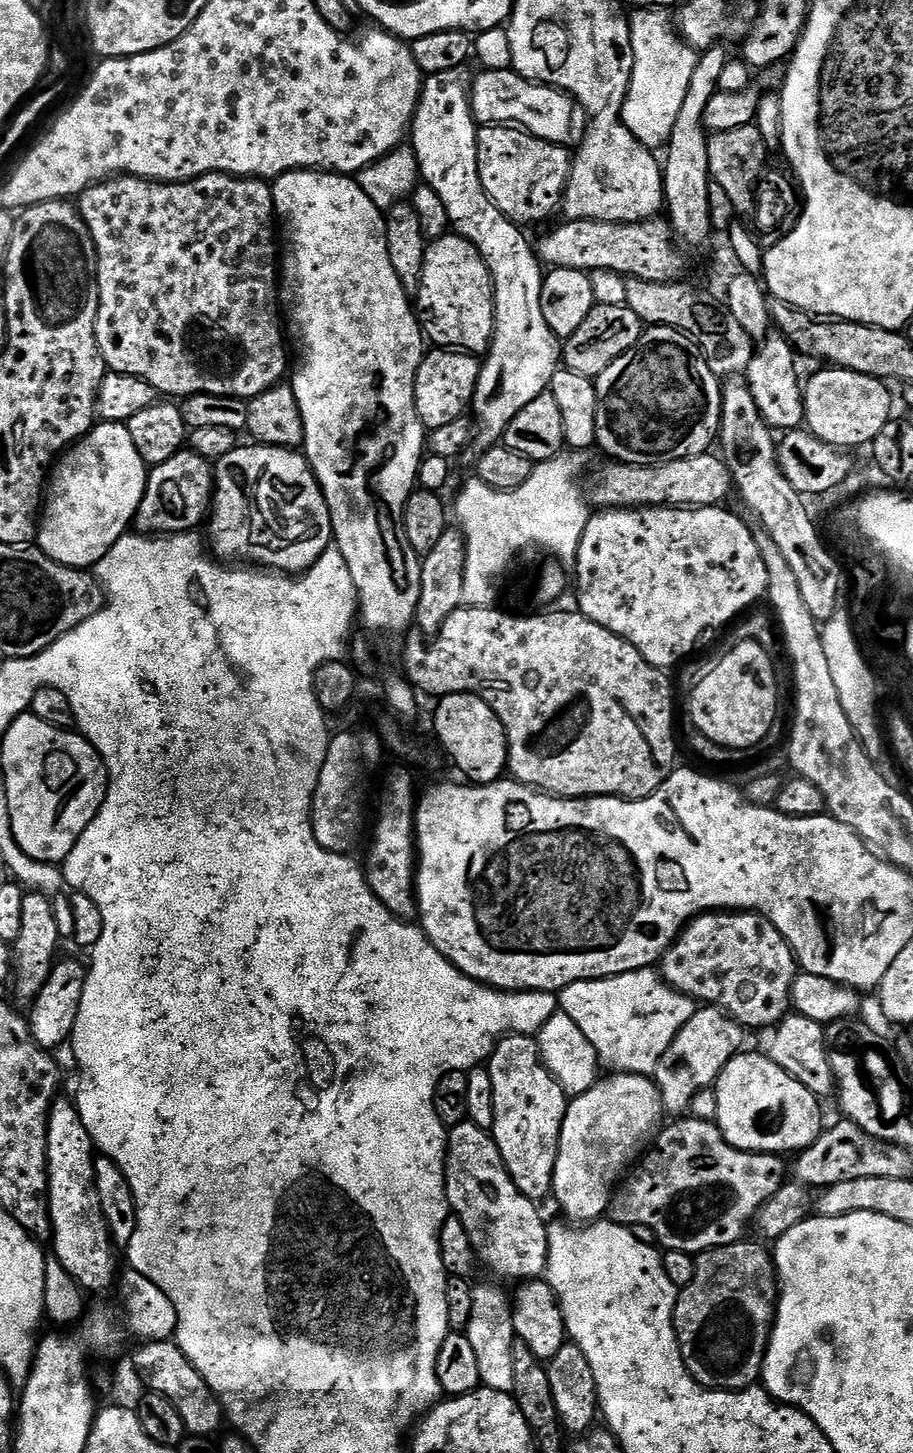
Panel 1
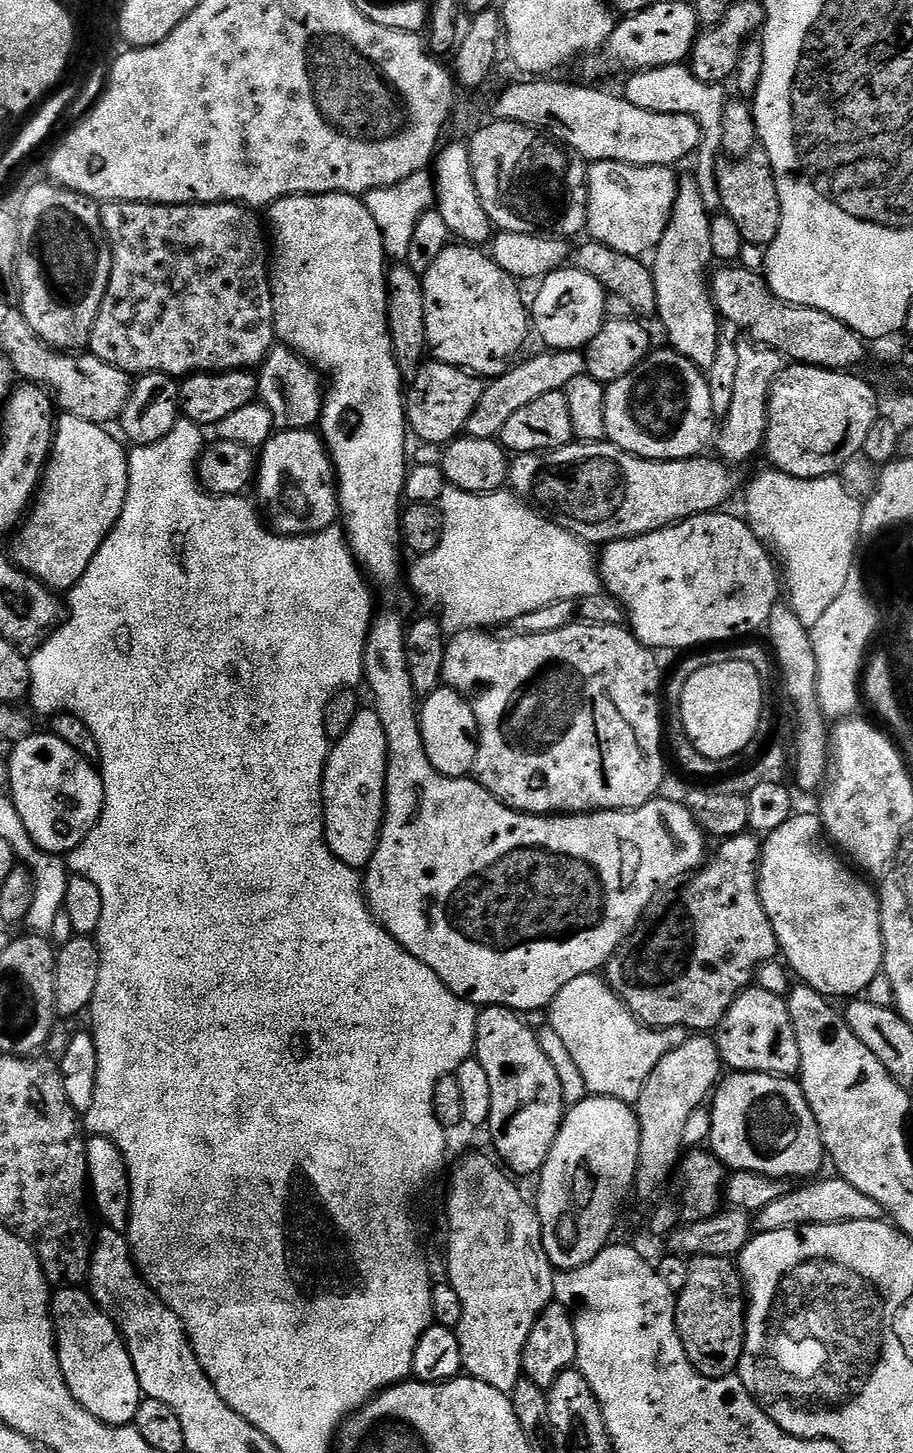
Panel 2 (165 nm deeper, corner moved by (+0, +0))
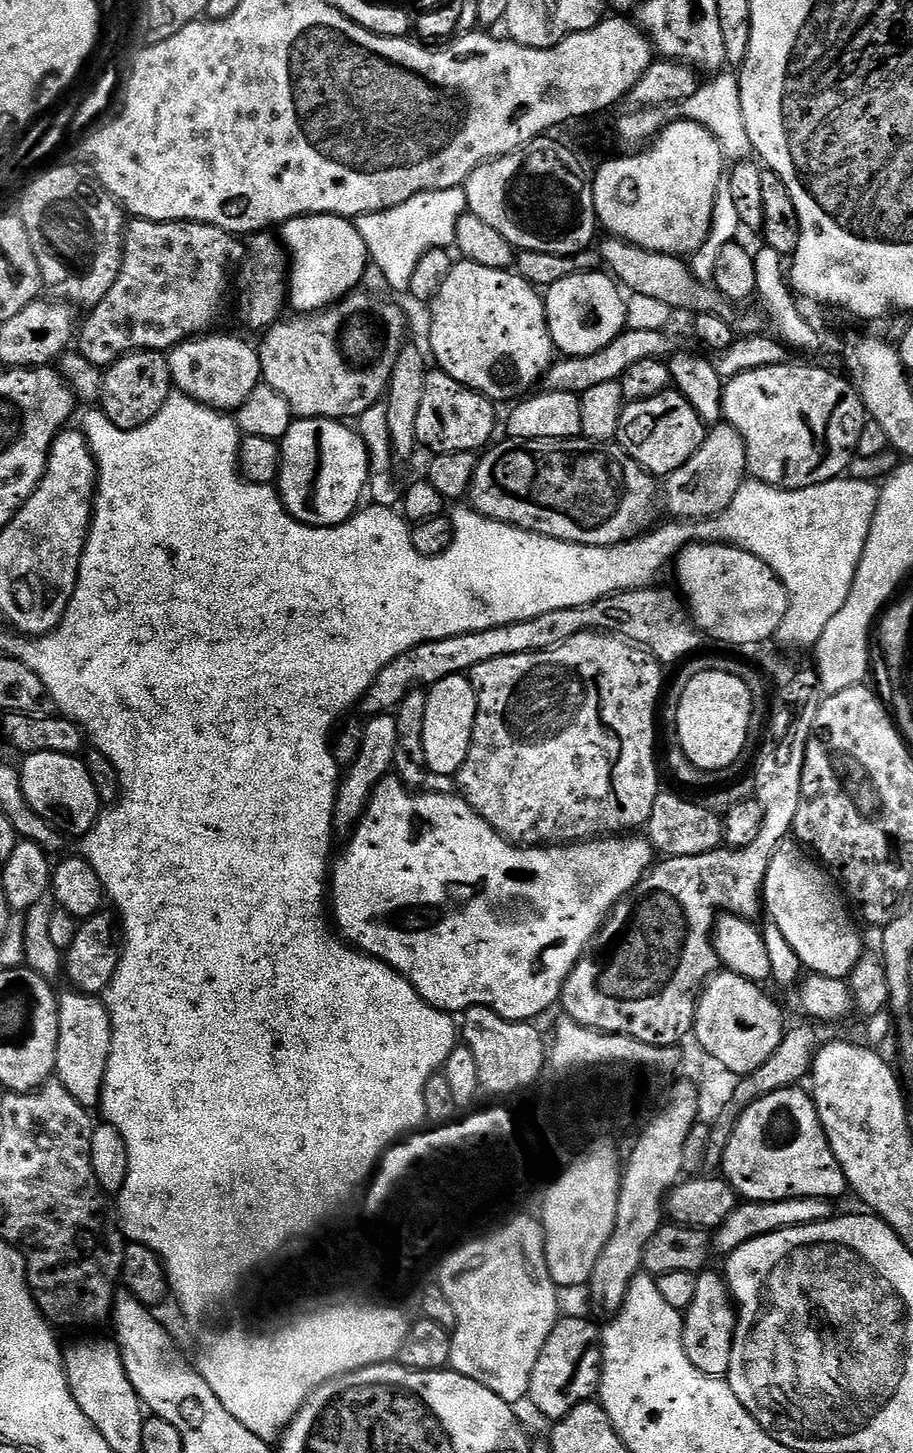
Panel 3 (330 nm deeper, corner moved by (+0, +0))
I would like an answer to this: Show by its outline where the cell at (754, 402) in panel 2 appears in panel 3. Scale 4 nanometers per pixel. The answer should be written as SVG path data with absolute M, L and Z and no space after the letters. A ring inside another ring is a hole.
M721 422L705 435L702 446L698 446L695 456L684 463L683 468L674 470L662 484L662 504L668 507L669 517L679 518L684 522L706 520L716 516L730 502L734 502L734 494L738 494L741 481L748 472L748 459L744 439L734 430L732 425Z

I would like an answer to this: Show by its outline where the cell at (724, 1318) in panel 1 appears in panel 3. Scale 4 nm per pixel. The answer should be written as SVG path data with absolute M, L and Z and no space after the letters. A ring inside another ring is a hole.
M705 1270L696 1277L694 1286L694 1302L683 1313L684 1329L682 1343L686 1350L686 1358L702 1370L707 1376L727 1377L730 1370L730 1354L732 1343L736 1337L736 1314L732 1293L727 1279L713 1270Z

